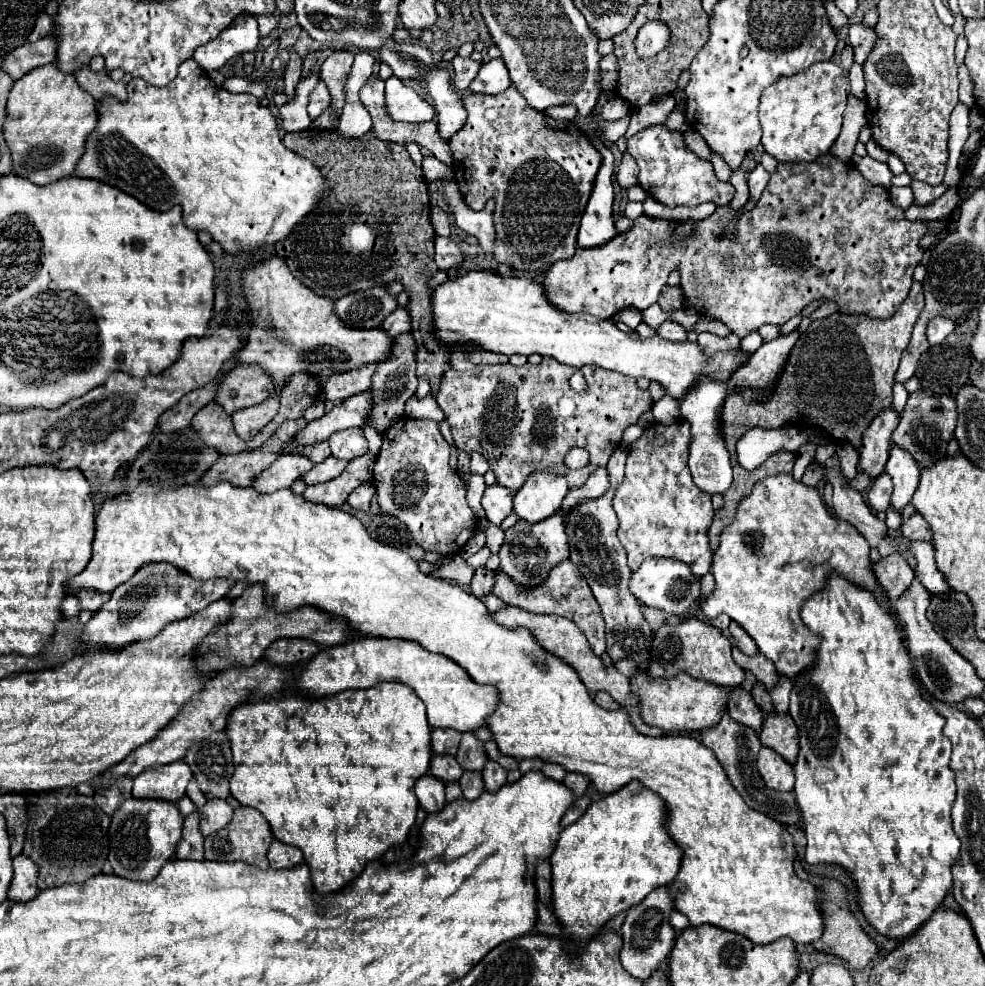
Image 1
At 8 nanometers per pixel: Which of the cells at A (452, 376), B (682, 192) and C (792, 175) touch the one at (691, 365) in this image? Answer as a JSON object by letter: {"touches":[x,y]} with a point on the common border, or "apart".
{"A":{"touches":[610,370]},"B":"apart","C":{"touches":[568,311]}}

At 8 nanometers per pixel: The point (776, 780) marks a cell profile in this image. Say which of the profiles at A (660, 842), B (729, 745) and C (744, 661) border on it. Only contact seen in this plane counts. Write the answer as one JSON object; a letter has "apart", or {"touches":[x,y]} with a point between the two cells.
{"A":"apart","B":{"touches":[762,777]},"C":"apart"}

